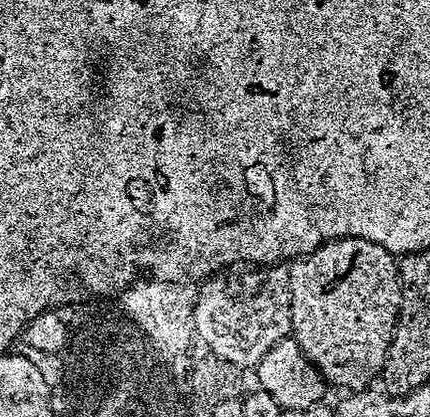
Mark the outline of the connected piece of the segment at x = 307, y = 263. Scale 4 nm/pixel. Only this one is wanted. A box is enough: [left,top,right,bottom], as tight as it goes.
[290,237,401,391]

